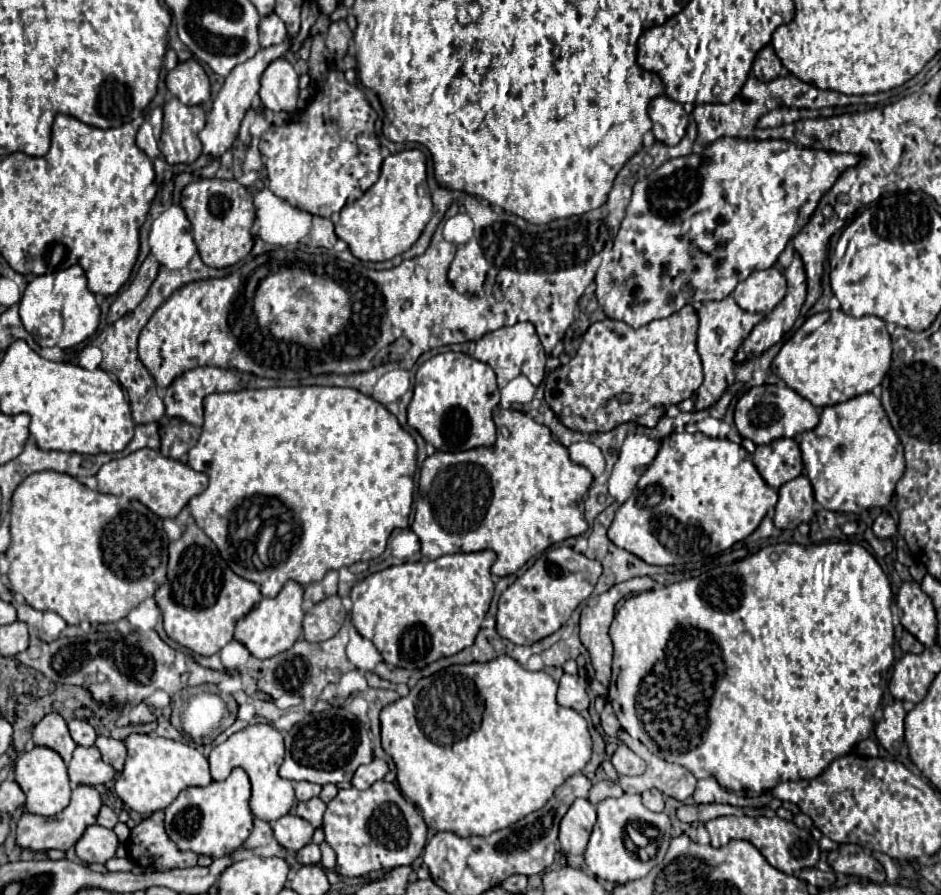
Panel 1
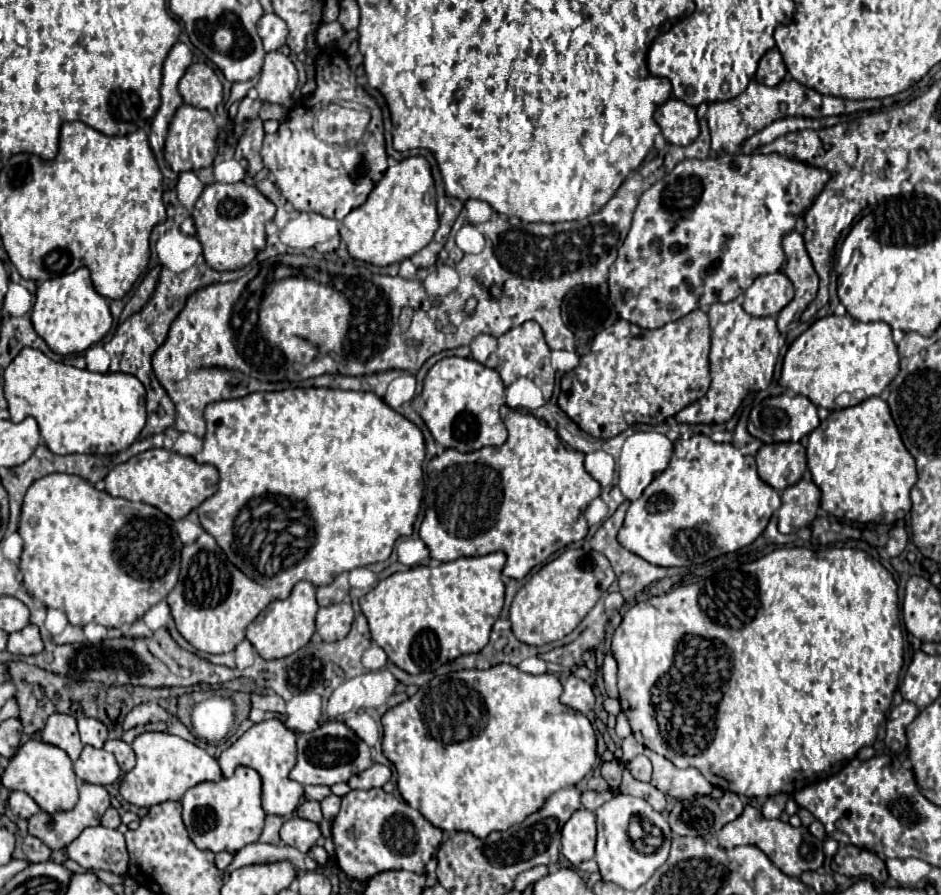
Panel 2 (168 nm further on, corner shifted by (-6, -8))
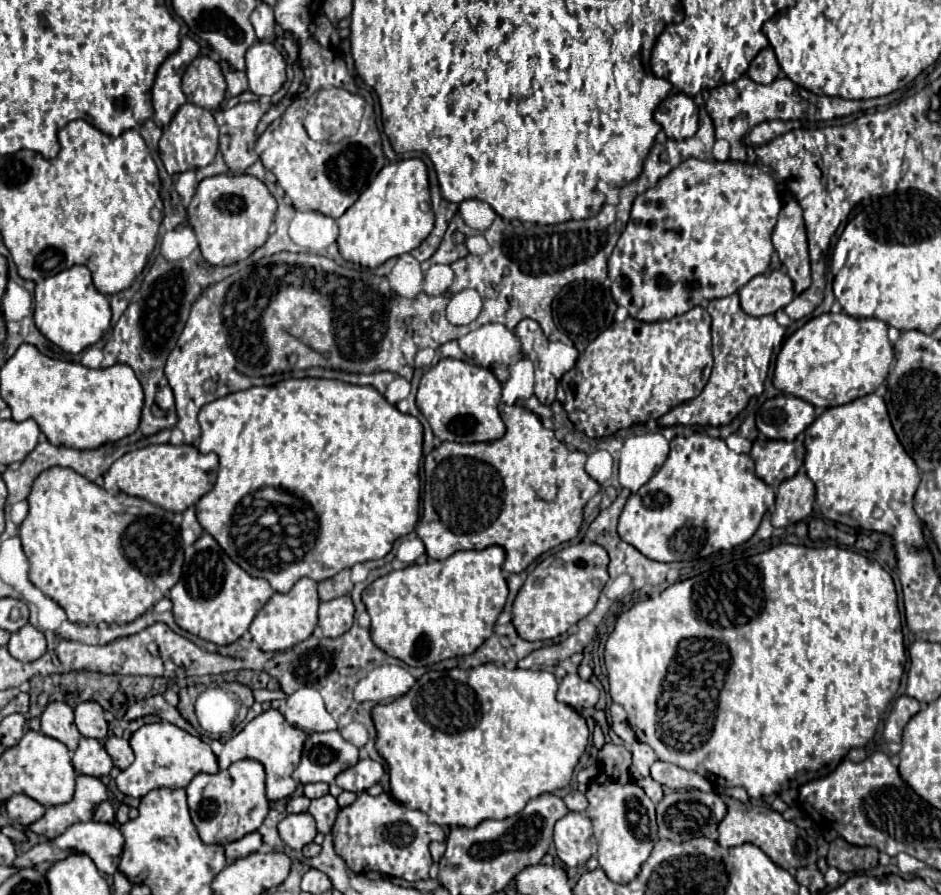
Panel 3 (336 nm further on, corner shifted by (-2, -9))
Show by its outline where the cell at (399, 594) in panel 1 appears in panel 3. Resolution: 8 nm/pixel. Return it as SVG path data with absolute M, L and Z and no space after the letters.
M489 546L483 550L461 550L445 560L411 564L403 570L393 570L387 576L377 578L363 592L363 602L371 616L371 638L375 646L409 666L431 666L445 658L473 654L493 634L497 616L507 602L509 590L501 574L503 560L503 548Z

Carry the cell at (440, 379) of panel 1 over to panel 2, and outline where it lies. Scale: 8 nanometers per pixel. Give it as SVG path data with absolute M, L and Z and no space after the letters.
M445 357L429 369L421 397L425 407L419 415L445 449L471 453L483 447L501 447L507 441L507 429L499 417L499 409L505 405L505 385L495 369L475 359Z

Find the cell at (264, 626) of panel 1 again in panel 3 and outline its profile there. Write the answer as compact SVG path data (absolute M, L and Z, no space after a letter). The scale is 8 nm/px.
M301 578L289 592L281 594L275 592L271 600L259 610L255 620L251 622L249 632L253 634L253 640L259 644L265 652L275 650L287 650L295 644L309 638L317 626L317 608L319 608L319 596L317 596L317 582L311 578Z

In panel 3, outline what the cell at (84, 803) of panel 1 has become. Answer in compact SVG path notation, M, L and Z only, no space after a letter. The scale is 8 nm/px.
M77 776L77 790L71 802L61 806L47 808L45 816L31 824L29 828L35 834L45 836L47 840L59 836L65 832L71 824L77 822L89 822L93 818L95 806L99 806L103 800L107 800L107 788L105 784L95 776Z

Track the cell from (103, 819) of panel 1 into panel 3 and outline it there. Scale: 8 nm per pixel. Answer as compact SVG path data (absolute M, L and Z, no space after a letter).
M103 802L97 806L95 814L93 814L93 820L97 822L115 822L115 810L109 802Z

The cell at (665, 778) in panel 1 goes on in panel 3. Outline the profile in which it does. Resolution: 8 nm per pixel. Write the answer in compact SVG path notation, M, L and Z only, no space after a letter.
M657 760L651 766L651 776L653 776L653 780L657 780L659 784L663 784L671 790L689 790L689 788L697 788L703 792L713 790L711 784L703 776L699 776L697 772L689 772L685 768L679 768L675 764L661 762L661 760Z

